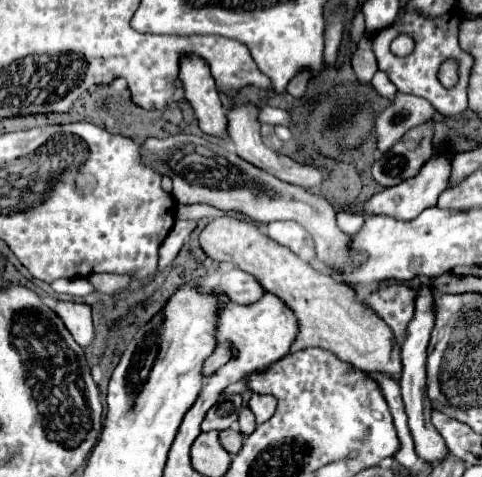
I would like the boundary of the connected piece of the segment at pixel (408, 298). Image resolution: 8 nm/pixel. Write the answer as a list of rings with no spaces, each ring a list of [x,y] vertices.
[[[389,285],[363,299],[363,303],[369,305],[393,329],[397,343],[403,343],[403,327],[407,319],[411,319],[413,301],[415,289],[407,285]]]

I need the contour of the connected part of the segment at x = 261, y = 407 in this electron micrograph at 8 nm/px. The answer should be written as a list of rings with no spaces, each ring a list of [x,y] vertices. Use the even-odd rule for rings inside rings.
[[[251,395],[249,399],[249,409],[255,413],[257,423],[265,423],[273,413],[275,413],[277,401],[271,395]]]

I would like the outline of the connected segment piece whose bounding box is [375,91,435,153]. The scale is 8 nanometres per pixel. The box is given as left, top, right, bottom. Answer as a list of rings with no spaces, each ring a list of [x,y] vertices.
[[[397,91],[395,99],[389,103],[389,107],[385,107],[379,113],[375,123],[379,151],[385,153],[395,141],[401,139],[401,135],[407,129],[429,121],[433,115],[435,115],[435,107],[427,99]]]

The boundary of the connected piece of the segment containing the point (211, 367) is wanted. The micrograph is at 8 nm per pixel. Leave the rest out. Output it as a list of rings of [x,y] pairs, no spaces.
[[[219,343],[217,345],[217,349],[213,351],[213,355],[207,359],[207,363],[203,365],[203,373],[207,375],[207,377],[211,377],[219,367],[223,367],[229,359],[233,357],[233,353],[231,353],[231,349],[229,349],[229,345],[227,343]]]

